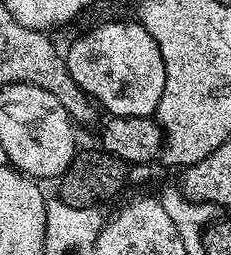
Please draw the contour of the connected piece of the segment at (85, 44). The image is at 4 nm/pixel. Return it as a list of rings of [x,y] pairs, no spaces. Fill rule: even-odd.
[[[133,19],[134,21],[102,21],[99,25],[91,27],[87,33],[82,33],[74,42],[70,45],[70,50],[65,50],[64,56],[66,58],[66,67],[68,69],[68,75],[77,83],[79,87],[86,92],[87,97],[91,102],[103,105],[107,109],[110,117],[151,117],[153,118],[158,111],[158,104],[160,103],[160,95],[164,93],[164,83],[166,82],[166,76],[164,75],[164,59],[160,55],[160,47],[156,43],[156,39],[152,39],[152,35],[142,26],[141,20]]]

